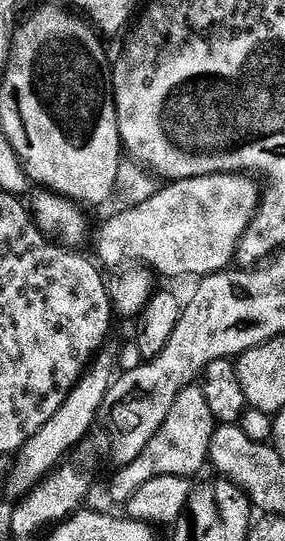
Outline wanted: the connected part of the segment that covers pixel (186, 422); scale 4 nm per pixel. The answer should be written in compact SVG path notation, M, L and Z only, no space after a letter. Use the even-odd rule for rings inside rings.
M194 383L182 389L181 393L174 400L174 405L170 409L170 414L163 420L163 425L159 427L154 438L147 443L147 447L134 462L120 466L118 472L113 477L113 482L109 485L109 497L115 504L124 506L126 502L138 491L141 491L149 480L161 476L177 476L182 478L192 478L192 473L200 471L209 461L209 444L213 438L215 422L211 415L211 407L207 407L207 395L200 384Z

